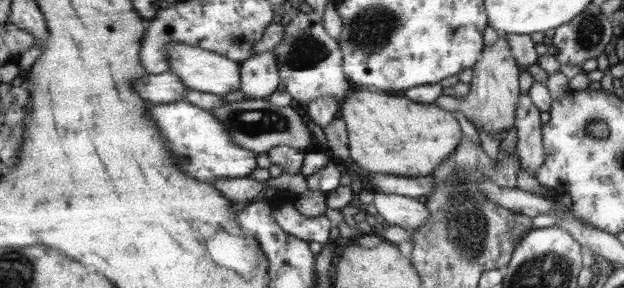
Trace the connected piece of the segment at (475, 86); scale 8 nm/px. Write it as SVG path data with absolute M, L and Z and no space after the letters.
M498 35L494 44L486 46L482 51L482 58L472 67L474 77L470 93L464 99L456 99L450 95L440 95L435 105L446 111L461 113L471 121L477 129L483 129L490 137L499 141L509 129L516 126L518 102L518 63L510 55L511 44L506 40L506 35Z

